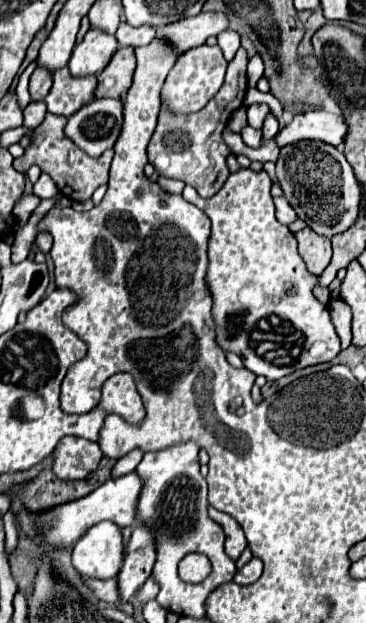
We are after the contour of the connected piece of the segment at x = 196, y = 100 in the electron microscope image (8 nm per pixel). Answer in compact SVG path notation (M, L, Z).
M202 44L202 46L182 52L182 56L178 56L174 68L170 70L166 82L160 90L162 106L166 106L172 112L180 112L180 114L192 114L192 112L202 110L222 88L226 68L228 68L228 62L218 45Z

